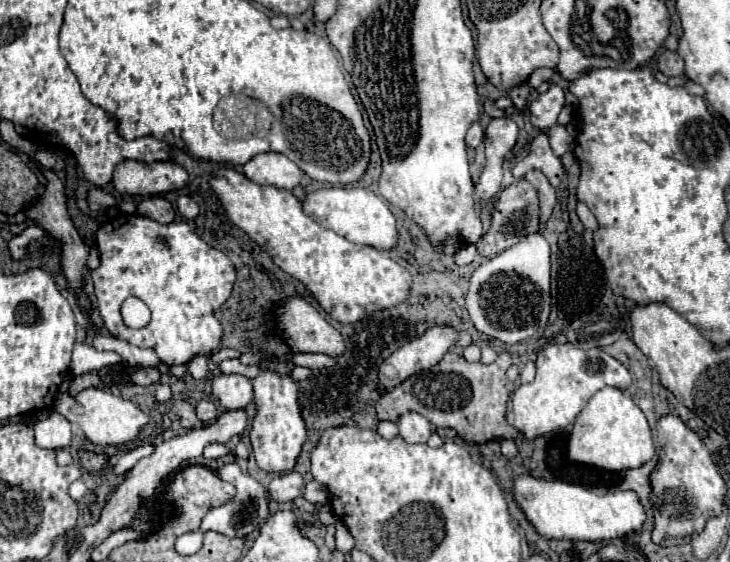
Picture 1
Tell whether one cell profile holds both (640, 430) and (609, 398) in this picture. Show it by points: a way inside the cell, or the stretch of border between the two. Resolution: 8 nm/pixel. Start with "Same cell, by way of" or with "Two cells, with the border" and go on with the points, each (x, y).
Same cell, by way of (618, 410)

